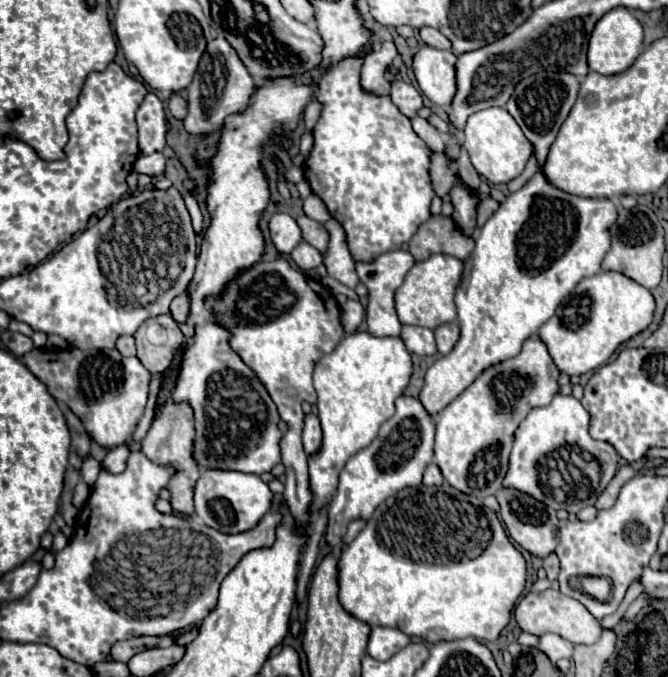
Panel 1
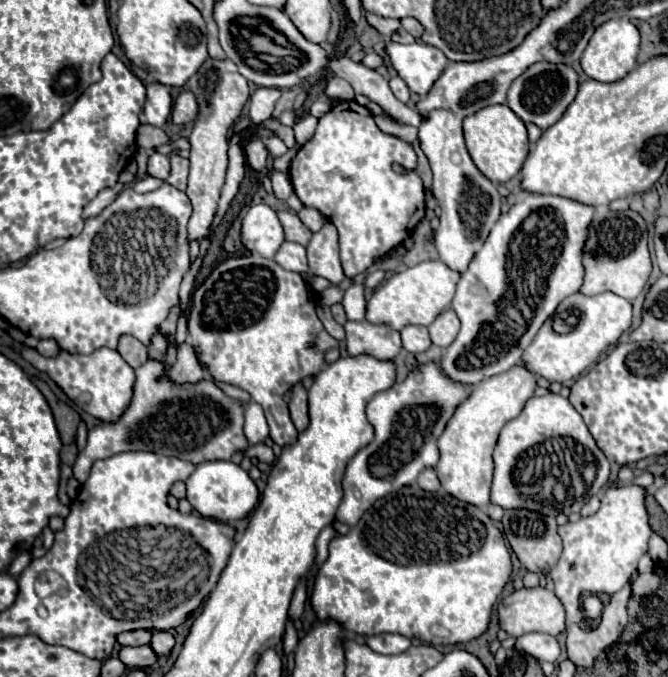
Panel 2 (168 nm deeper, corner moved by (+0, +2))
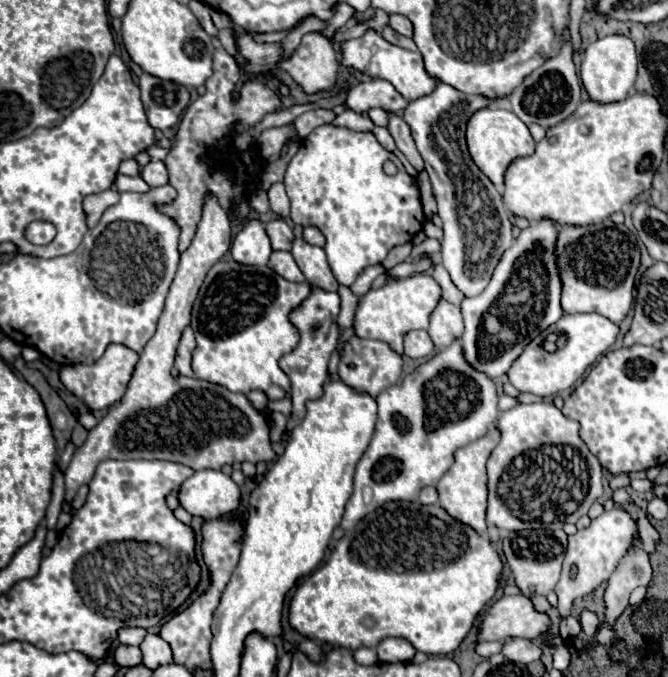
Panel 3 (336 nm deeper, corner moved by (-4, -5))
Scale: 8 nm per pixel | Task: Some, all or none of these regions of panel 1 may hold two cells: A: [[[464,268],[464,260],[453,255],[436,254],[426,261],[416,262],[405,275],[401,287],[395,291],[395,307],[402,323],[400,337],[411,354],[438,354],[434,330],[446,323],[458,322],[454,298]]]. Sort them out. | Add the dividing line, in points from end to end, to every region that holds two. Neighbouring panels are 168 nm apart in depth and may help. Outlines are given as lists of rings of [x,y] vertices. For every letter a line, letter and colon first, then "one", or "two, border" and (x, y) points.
A: two, border (402, 325), (414, 324), (433, 330)

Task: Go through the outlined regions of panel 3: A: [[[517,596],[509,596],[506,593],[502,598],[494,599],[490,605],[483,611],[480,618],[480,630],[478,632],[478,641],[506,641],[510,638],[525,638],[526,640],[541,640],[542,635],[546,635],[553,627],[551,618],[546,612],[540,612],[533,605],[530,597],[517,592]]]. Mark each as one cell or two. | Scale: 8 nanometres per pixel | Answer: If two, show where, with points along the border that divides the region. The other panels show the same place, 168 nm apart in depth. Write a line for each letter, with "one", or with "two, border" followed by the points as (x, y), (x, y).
A: one

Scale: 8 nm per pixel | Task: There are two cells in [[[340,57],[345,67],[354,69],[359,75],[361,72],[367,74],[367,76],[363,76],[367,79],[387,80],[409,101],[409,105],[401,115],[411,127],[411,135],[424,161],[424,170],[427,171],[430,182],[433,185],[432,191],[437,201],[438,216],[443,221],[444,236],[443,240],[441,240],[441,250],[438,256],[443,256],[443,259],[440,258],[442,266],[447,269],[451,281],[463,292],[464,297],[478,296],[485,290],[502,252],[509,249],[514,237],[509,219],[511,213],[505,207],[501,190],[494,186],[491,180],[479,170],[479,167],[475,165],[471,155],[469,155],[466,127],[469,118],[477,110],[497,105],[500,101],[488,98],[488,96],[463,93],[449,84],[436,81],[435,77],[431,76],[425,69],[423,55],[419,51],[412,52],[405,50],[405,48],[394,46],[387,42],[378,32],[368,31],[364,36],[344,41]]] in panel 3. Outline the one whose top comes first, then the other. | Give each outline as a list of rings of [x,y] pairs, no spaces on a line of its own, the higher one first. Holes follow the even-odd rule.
[[[368,31],[364,36],[344,41],[340,57],[345,67],[354,69],[359,75],[361,72],[367,74],[367,76],[363,76],[367,79],[387,80],[387,82],[393,84],[407,101],[428,96],[428,94],[435,90],[438,83],[435,77],[431,76],[425,69],[423,55],[419,51],[412,52],[405,50],[405,48],[394,46],[387,42],[378,32]]]
[[[438,81],[435,90],[409,101],[403,119],[411,127],[411,135],[424,161],[433,185],[438,216],[443,221],[443,240],[438,254],[451,281],[464,297],[478,296],[486,288],[502,252],[514,241],[510,211],[505,207],[501,190],[475,165],[469,155],[466,127],[469,118],[482,108],[499,104],[498,99],[460,92],[449,84]]]

